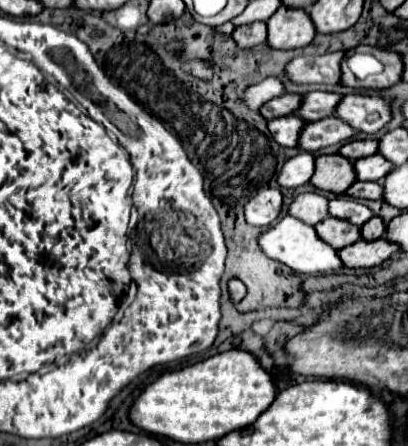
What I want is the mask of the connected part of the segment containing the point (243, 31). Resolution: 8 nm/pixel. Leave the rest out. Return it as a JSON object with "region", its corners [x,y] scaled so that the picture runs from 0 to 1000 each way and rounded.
{"region":[[[627,47],[627,52],[593,56],[593,61],[574,61],[569,83],[578,87],[578,96],[588,105],[623,105],[623,101],[637,101],[652,92],[657,65],[652,65],[647,47]]]}

